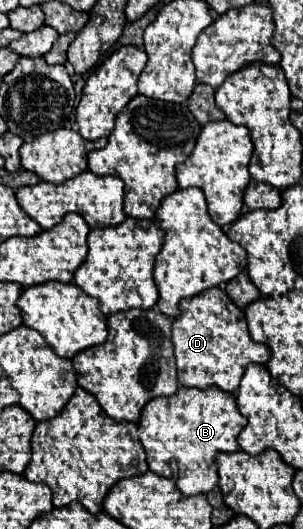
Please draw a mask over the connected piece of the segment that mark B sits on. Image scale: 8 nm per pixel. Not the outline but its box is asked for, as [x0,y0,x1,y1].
[139,388,245,494]

